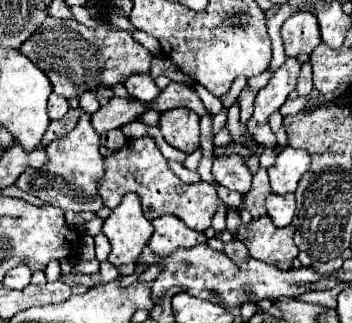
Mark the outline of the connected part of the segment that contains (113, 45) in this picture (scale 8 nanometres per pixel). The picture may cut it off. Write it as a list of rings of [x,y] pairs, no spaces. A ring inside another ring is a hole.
[[[47,17],[45,23],[21,45],[21,53],[29,57],[51,81],[53,93],[61,97],[77,97],[95,87],[113,87],[133,73],[149,73],[153,55],[139,45],[127,31],[99,27],[87,29],[73,19]]]

